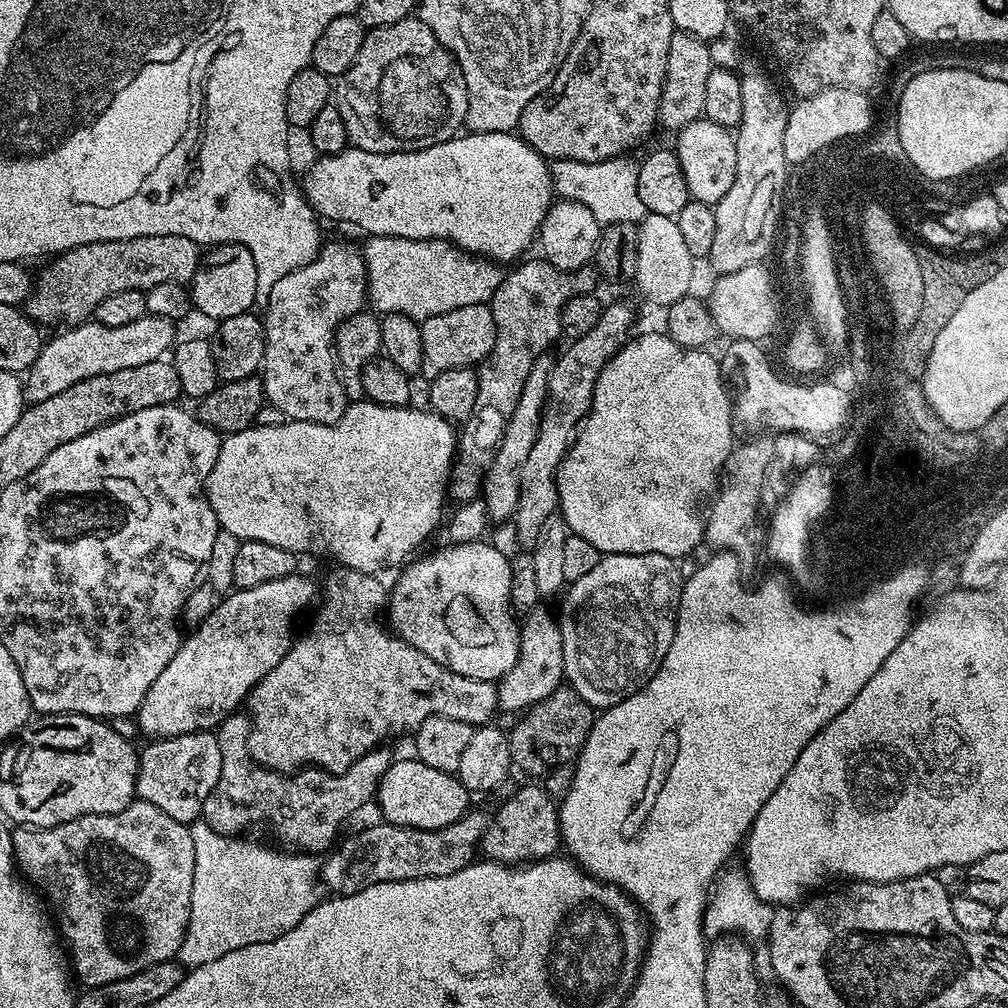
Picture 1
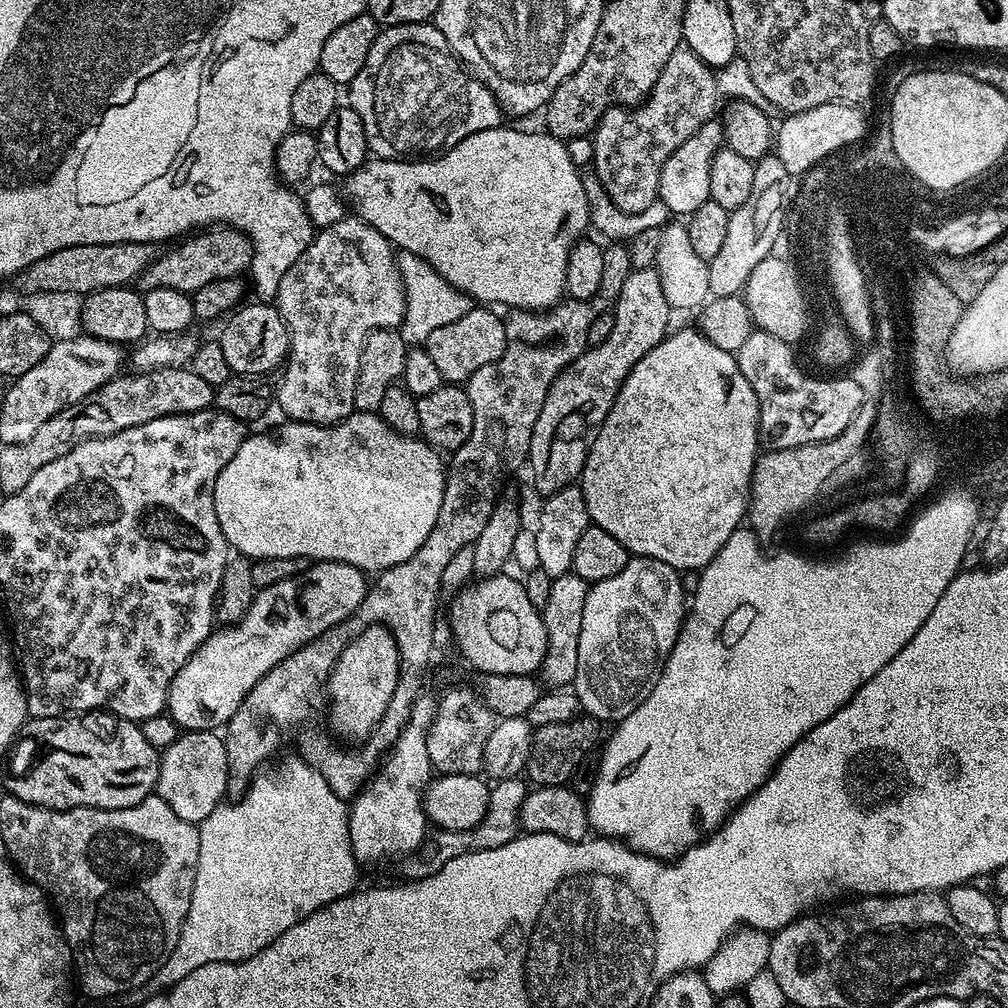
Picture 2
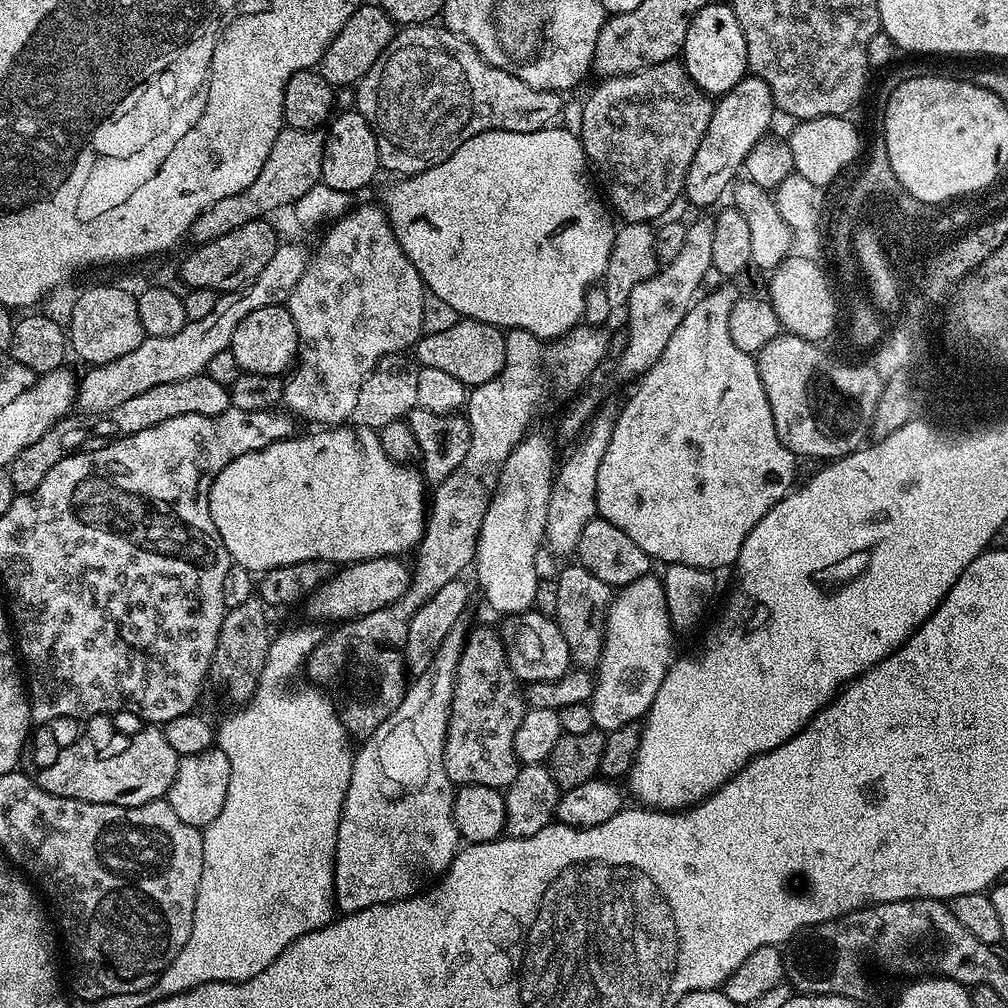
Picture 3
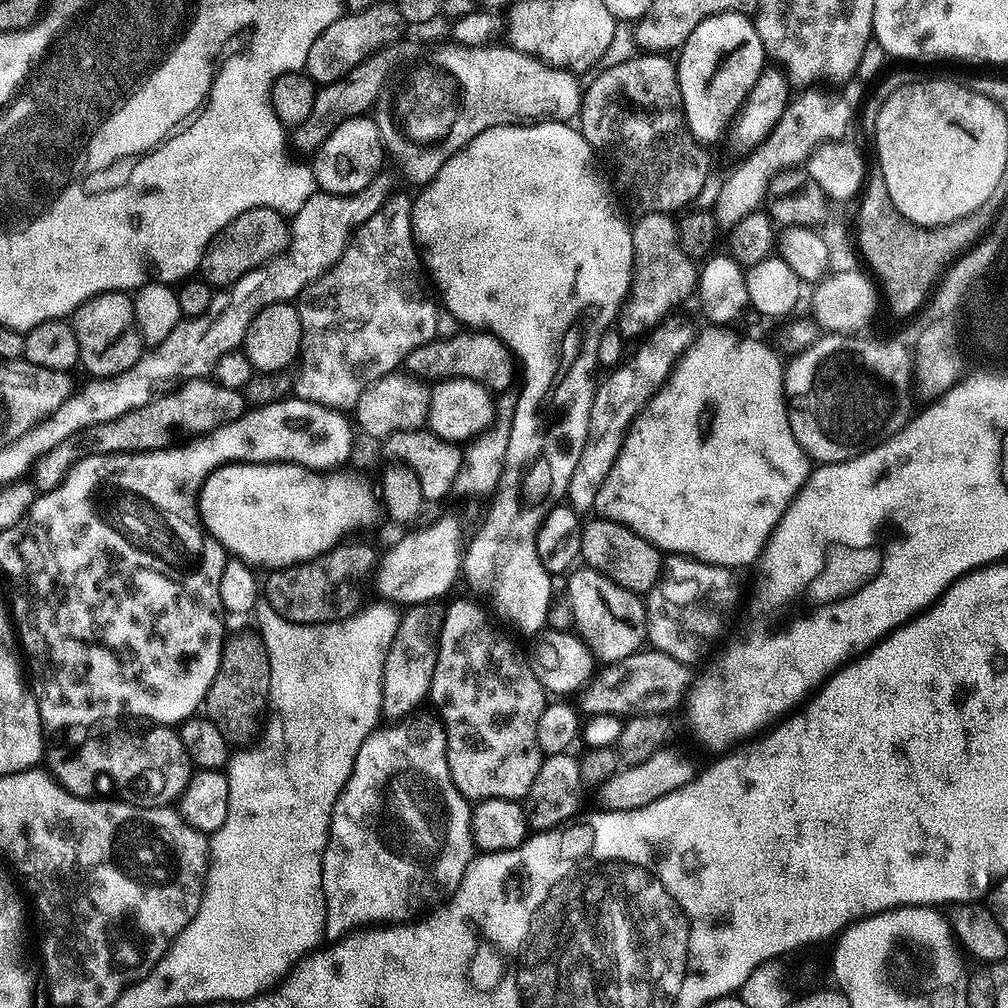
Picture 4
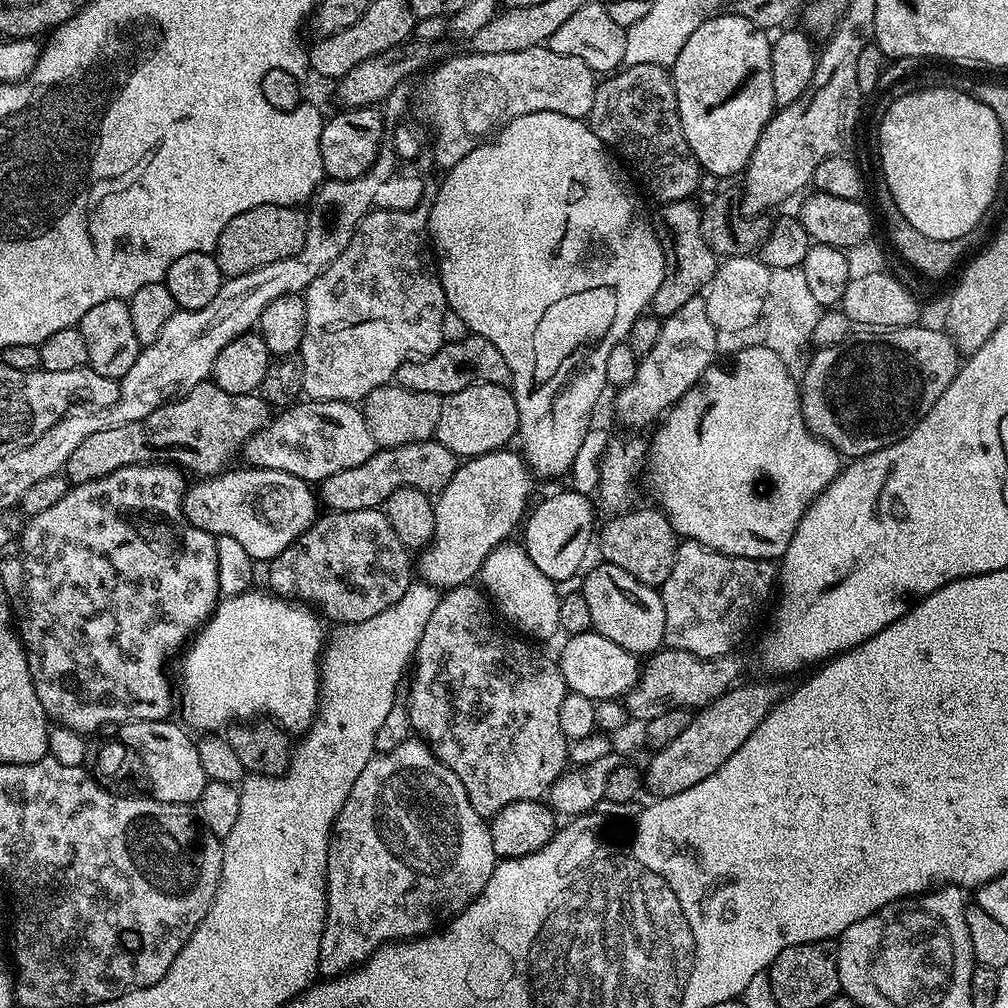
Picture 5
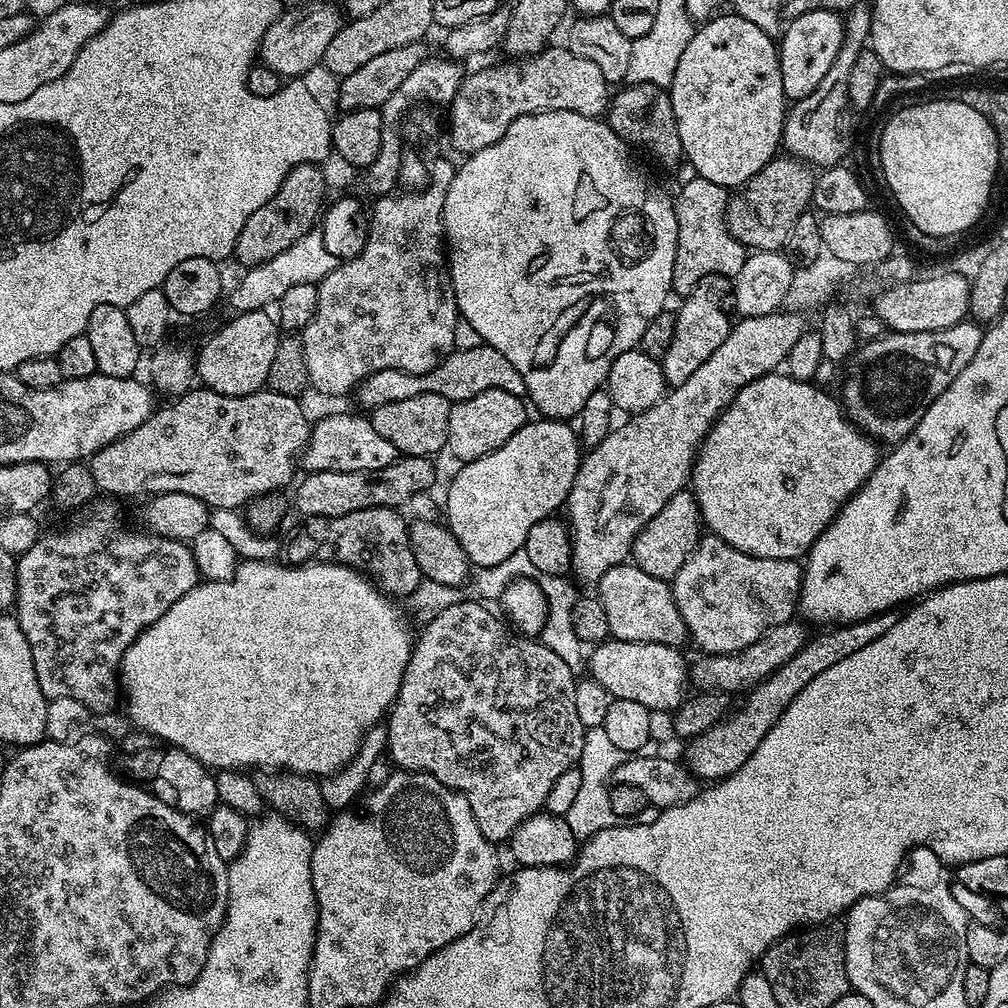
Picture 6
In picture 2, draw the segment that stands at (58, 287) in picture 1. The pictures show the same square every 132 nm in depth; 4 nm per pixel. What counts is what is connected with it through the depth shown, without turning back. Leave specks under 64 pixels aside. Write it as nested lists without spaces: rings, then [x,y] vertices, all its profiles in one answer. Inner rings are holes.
[[[216,226],[188,239],[183,241],[185,244],[181,248],[161,251],[155,262],[141,274],[138,281],[141,289],[165,288],[191,294],[215,280],[243,277],[251,269],[252,244],[243,232],[227,226]]]

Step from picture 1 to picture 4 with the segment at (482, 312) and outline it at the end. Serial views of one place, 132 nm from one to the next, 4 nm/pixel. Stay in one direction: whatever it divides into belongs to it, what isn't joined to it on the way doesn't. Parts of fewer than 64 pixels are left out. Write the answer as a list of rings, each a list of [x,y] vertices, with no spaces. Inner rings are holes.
[[[461,330],[457,336],[442,336],[426,342],[410,350],[403,367],[425,382],[470,378],[496,394],[509,391],[513,387],[512,379],[518,376],[518,364],[512,351],[498,337],[483,330]]]

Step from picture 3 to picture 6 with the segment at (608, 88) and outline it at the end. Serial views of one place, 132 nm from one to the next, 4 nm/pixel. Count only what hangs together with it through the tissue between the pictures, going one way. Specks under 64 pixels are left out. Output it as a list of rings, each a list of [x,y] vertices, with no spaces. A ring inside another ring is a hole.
[[[628,84],[620,93],[611,97],[606,109],[606,122],[630,146],[645,148],[664,168],[681,163],[684,151],[678,138],[672,97],[667,91],[653,84]]]

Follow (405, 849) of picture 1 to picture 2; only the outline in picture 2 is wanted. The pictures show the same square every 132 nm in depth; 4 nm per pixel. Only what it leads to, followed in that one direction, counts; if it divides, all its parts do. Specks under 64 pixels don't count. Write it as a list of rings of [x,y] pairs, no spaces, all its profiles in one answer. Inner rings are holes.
[[[513,778],[499,781],[489,791],[488,813],[482,818],[482,822],[465,832],[440,830],[435,833],[437,835],[436,840],[432,840],[433,838],[425,839],[424,843],[415,852],[410,852],[403,857],[403,879],[409,881],[430,878],[434,874],[438,874],[438,870],[442,870],[442,866],[446,866],[446,862],[450,862],[462,854],[477,852],[478,850],[490,850],[510,843],[517,835],[522,802],[528,797],[529,791],[529,785],[523,779]]]

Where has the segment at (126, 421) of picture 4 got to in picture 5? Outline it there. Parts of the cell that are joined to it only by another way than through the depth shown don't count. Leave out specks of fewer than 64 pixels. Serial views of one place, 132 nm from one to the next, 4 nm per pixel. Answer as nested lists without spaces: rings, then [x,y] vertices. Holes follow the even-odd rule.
[[[205,382],[146,414],[146,418],[90,434],[90,438],[70,454],[62,472],[73,485],[97,480],[126,466],[161,462],[188,474],[193,472],[196,478],[219,476],[235,456],[237,459],[244,443],[269,419],[270,406],[259,394],[226,394],[217,384]]]

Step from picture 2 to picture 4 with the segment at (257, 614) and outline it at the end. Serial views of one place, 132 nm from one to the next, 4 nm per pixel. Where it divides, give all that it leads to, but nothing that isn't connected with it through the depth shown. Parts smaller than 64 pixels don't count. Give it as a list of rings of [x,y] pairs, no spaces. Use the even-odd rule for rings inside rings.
[[[444,516],[441,520],[433,522],[429,528],[420,528],[417,532],[408,532],[388,553],[379,557],[374,569],[376,592],[381,601],[393,606],[411,606],[413,604],[426,604],[439,601],[439,596],[444,596],[452,588],[456,576],[462,572],[462,540],[460,544],[460,524],[452,516]]]

